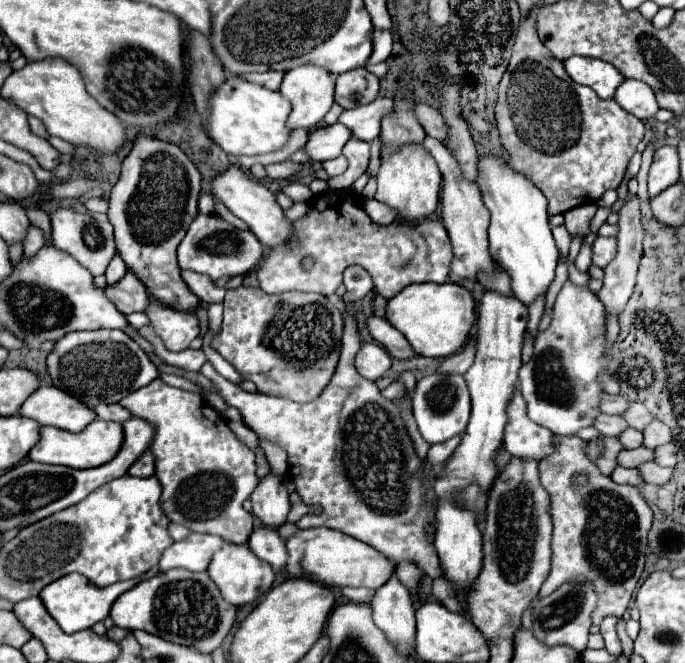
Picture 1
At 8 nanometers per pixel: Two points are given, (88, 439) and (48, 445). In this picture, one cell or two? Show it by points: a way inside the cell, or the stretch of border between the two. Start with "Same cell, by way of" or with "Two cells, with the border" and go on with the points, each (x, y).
Same cell, by way of (70, 448)

